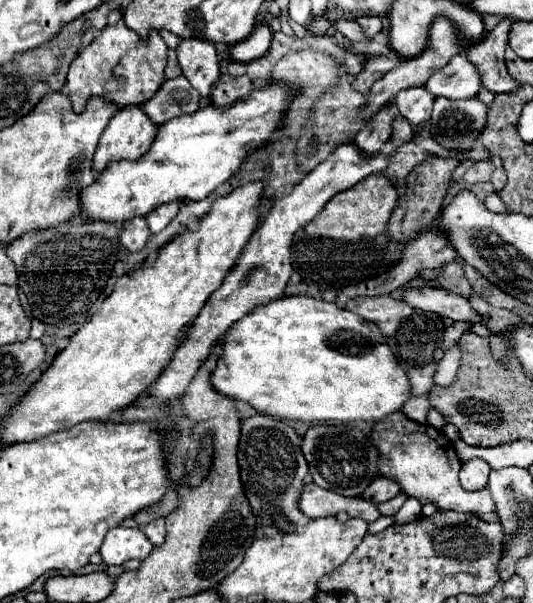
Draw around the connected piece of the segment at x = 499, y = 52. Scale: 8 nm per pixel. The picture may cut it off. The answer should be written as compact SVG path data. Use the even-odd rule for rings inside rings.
M505 17L491 33L487 33L487 37L483 41L475 43L465 53L469 57L469 61L473 61L475 67L479 69L483 87L497 95L509 93L517 87L515 79L509 75L505 61L503 61L503 51L507 47L507 35L509 35L511 23L513 23L513 19Z

